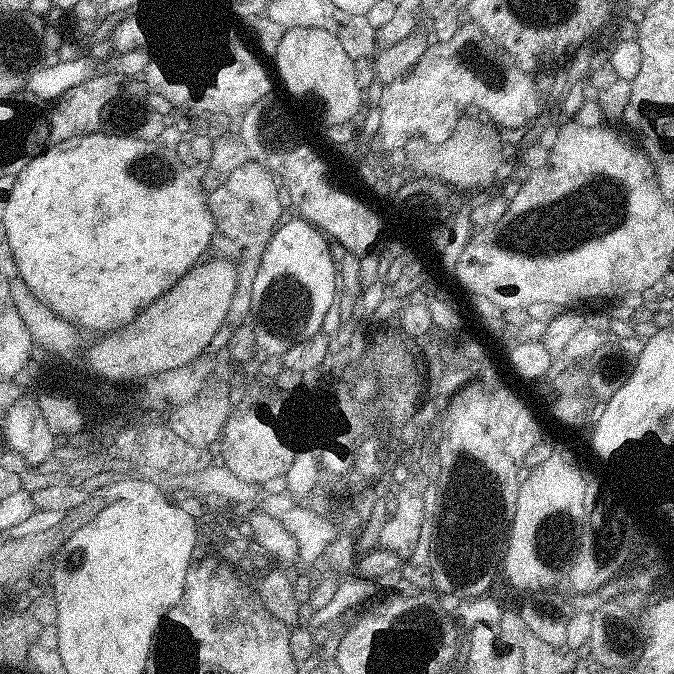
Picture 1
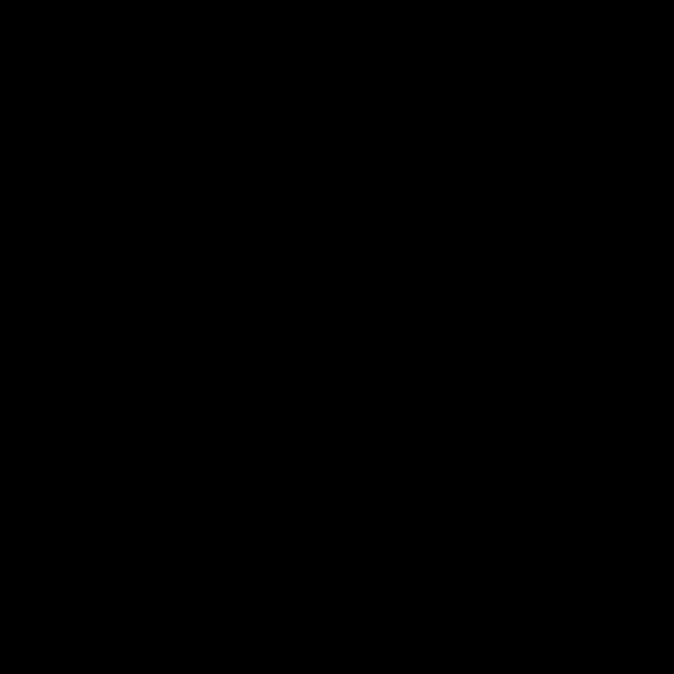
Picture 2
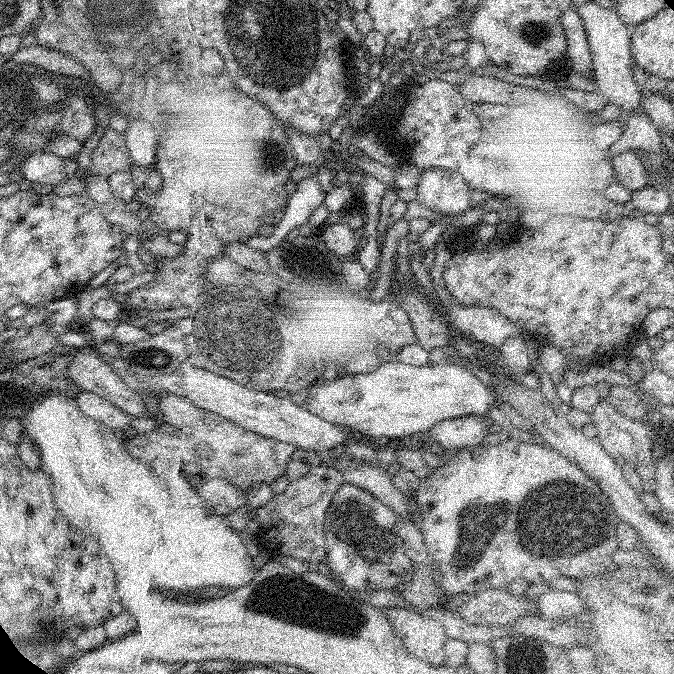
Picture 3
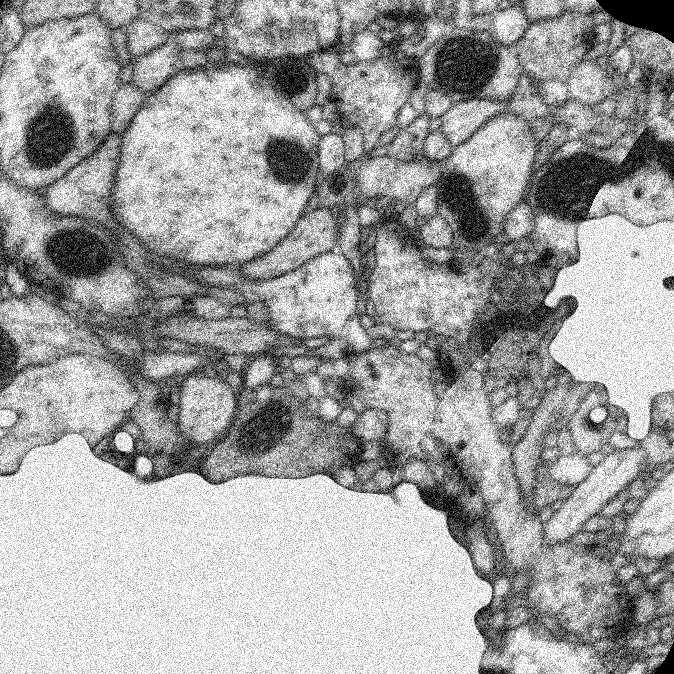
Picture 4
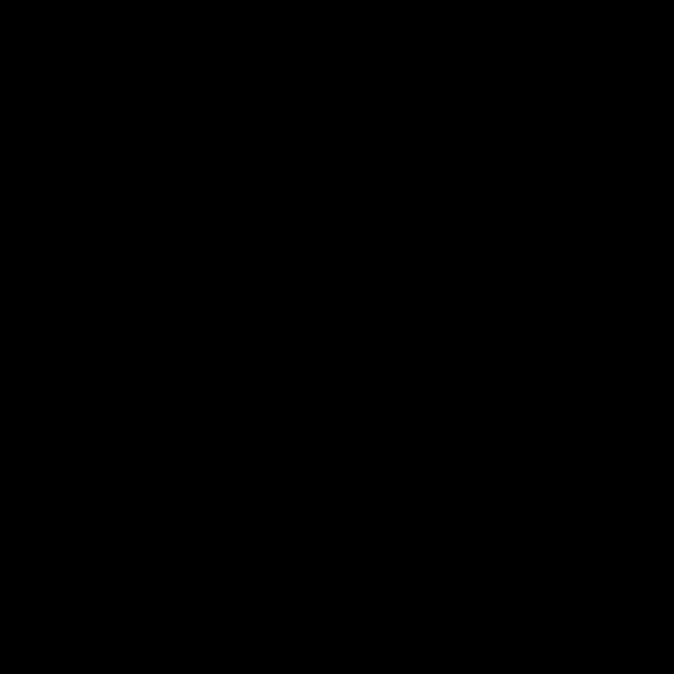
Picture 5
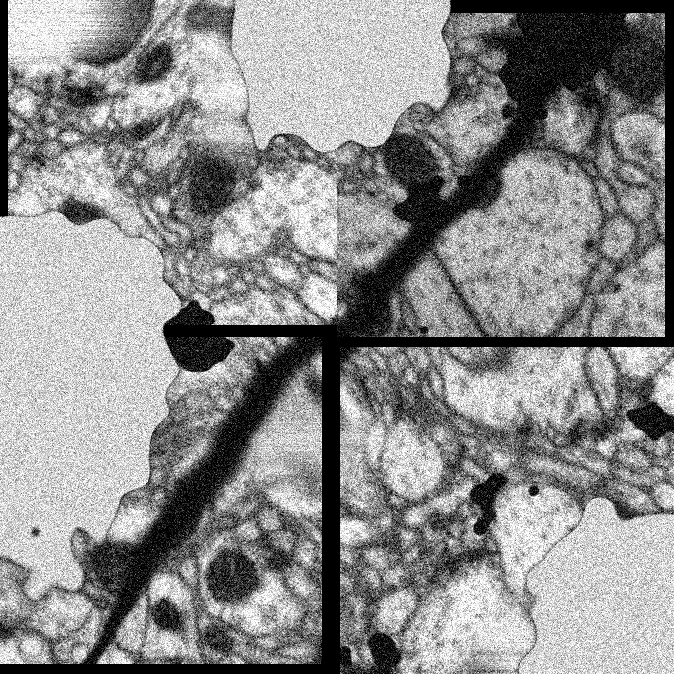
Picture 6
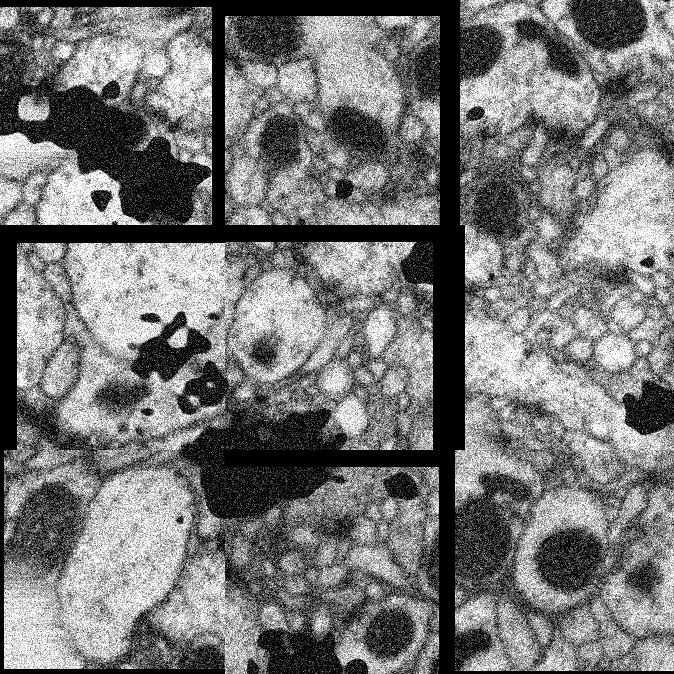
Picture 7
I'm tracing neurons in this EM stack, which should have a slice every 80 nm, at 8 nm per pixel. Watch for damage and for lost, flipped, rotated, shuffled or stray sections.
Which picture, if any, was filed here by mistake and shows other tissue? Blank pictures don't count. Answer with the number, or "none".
3

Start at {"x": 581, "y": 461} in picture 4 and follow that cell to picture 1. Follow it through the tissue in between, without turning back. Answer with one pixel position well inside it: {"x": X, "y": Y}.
{"x": 529, "y": 361}

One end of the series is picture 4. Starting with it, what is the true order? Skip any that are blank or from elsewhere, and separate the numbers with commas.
4, 7, 6, 1

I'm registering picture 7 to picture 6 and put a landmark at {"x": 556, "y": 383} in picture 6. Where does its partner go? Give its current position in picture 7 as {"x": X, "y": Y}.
{"x": 107, "y": 397}

